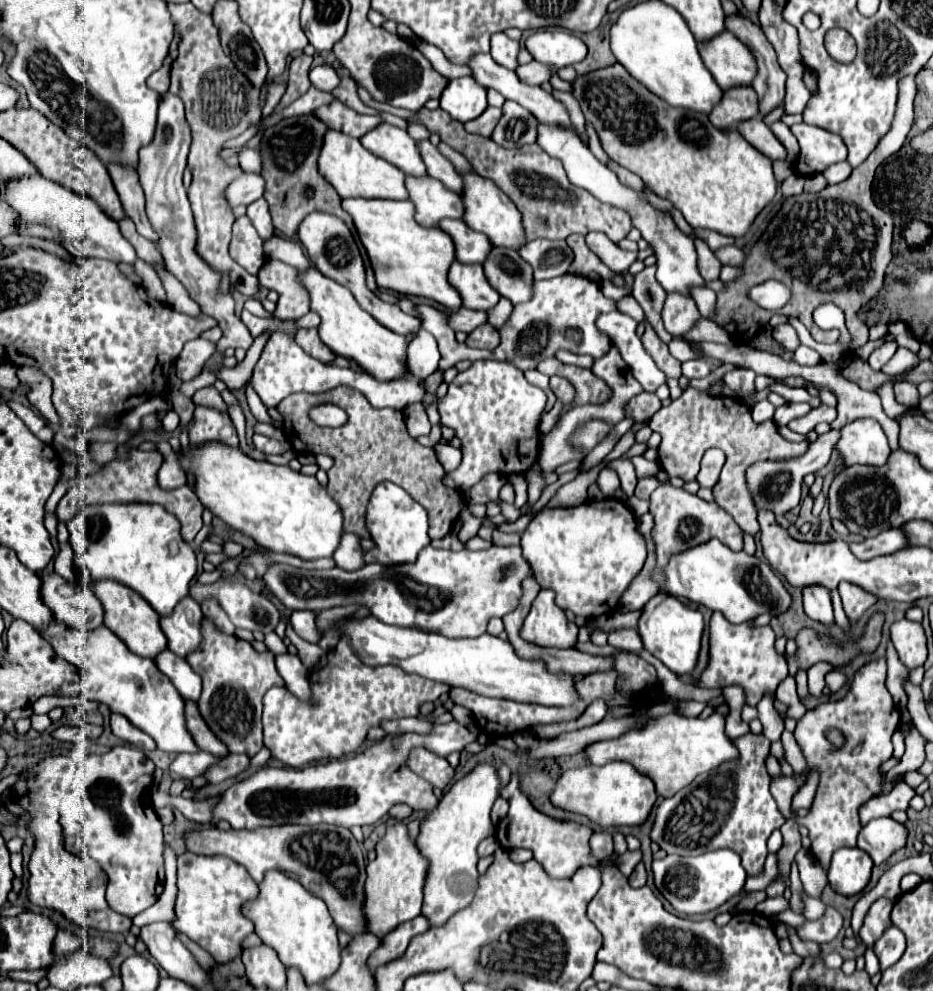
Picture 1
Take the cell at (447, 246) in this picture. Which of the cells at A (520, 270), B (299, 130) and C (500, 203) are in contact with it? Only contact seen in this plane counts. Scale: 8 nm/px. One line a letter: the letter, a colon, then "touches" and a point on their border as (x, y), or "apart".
A: apart
B: touches (347, 211)
C: apart

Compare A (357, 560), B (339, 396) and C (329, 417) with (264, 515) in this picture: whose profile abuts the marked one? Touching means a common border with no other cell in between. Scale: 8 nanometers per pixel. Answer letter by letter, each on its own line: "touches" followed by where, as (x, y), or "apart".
A: touches (339, 545)
B: touches (340, 505)
C: apart

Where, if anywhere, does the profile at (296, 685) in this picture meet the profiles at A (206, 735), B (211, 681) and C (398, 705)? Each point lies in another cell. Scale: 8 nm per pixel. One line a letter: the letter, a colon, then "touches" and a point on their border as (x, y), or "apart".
A: apart
B: touches (278, 670)
C: touches (297, 695)

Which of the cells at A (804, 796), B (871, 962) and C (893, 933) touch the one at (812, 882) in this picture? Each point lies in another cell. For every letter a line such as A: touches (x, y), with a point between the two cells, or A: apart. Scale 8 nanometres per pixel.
A: apart
B: apart
C: apart

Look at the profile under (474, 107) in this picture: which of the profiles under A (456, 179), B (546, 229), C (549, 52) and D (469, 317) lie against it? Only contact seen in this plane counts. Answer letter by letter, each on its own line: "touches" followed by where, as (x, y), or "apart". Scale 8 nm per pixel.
A: apart
B: touches (450, 115)
C: apart
D: apart

